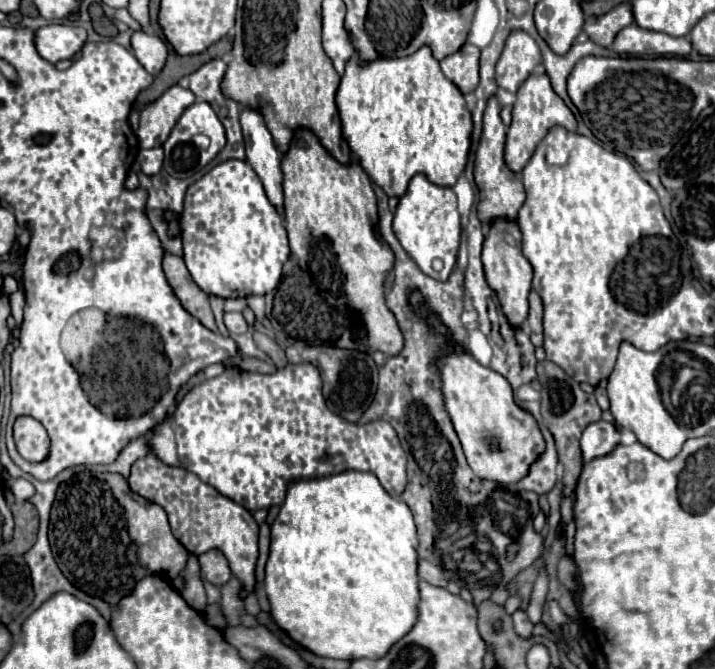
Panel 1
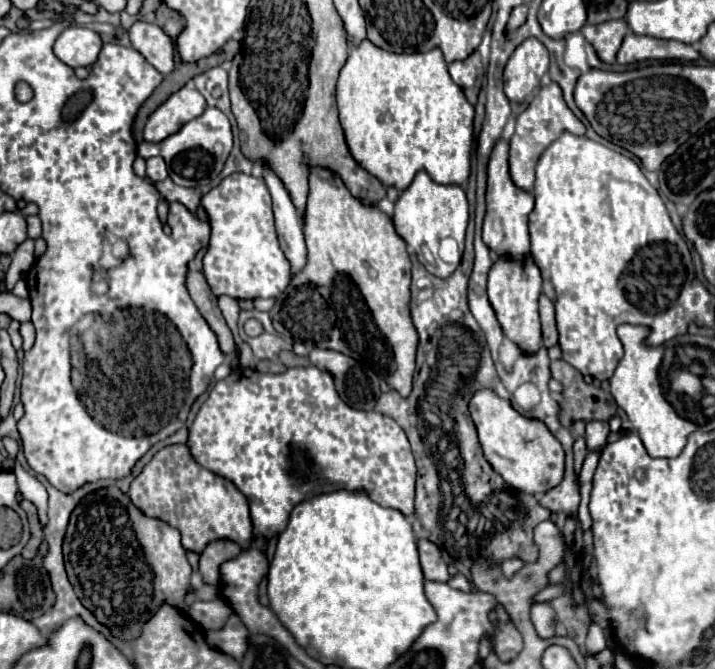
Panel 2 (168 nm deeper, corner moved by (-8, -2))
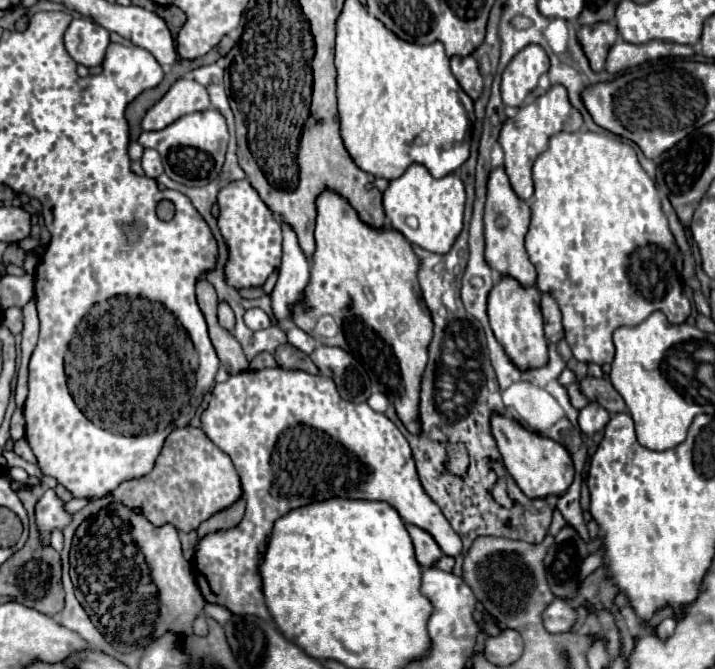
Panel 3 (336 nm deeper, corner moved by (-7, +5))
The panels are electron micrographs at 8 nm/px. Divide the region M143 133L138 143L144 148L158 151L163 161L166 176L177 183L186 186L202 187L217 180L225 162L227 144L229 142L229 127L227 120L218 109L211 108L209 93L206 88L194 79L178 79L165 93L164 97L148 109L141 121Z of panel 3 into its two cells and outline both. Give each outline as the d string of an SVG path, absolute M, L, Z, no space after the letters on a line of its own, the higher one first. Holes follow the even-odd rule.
M178 79L141 121L146 132L160 131L184 115L211 108L209 93L194 79Z
M214 108L184 115L160 131L143 131L138 138L142 147L158 151L166 176L182 185L196 187L208 185L219 178L228 142L227 120Z

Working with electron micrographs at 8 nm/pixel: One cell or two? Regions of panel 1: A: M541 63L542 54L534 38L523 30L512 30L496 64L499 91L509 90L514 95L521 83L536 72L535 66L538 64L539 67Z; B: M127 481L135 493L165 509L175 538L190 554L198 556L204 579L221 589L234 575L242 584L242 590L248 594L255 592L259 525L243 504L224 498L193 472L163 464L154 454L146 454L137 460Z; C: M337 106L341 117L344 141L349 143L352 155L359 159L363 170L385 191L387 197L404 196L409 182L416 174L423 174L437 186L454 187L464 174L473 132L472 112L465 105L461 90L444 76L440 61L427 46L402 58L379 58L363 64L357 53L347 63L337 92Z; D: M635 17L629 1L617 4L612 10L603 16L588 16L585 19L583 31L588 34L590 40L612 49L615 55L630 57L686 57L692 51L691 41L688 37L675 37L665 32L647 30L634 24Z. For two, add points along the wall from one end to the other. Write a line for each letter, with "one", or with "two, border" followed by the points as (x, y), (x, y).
A: one
B: two, border (198, 556), (209, 549), (216, 548), (226, 559), (232, 574)
C: one
D: two, border (633, 24), (625, 25), (614, 36), (610, 47)

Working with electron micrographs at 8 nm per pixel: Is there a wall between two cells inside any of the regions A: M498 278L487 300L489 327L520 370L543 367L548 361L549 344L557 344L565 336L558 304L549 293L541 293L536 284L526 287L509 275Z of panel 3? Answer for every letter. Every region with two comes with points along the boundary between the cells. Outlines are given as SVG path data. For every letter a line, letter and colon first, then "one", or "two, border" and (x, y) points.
A: two, border (541, 293), (540, 312), (542, 327), (548, 344)

